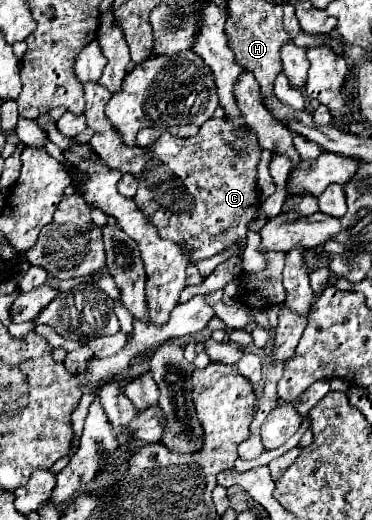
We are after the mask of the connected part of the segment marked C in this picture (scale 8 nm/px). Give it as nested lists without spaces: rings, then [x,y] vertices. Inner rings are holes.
[[[86,82],[84,92],[84,116],[94,130],[90,148],[110,168],[136,176],[136,204],[148,212],[148,220],[160,228],[160,236],[184,244],[184,248],[192,252],[192,262],[222,252],[234,240],[246,240],[248,222],[258,212],[256,164],[260,146],[252,130],[240,134],[226,118],[210,118],[192,138],[174,138],[166,132],[152,148],[128,148],[104,116],[104,106],[112,98],[112,92],[98,82]],[[240,136],[248,142],[248,148],[242,154],[234,150],[234,142]]]

